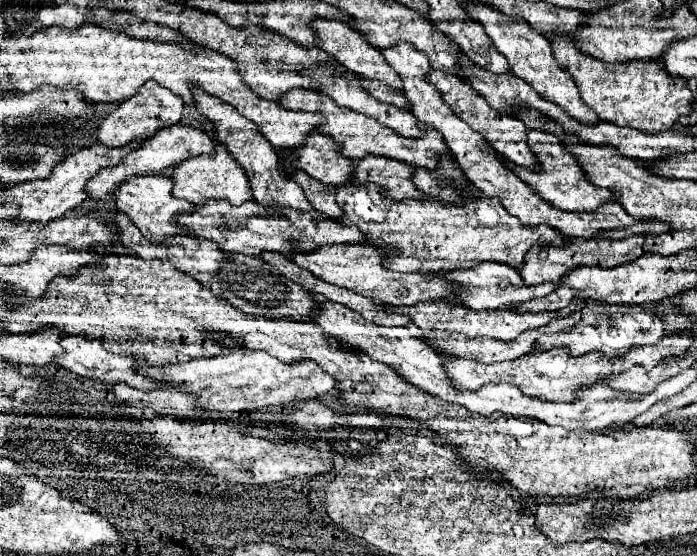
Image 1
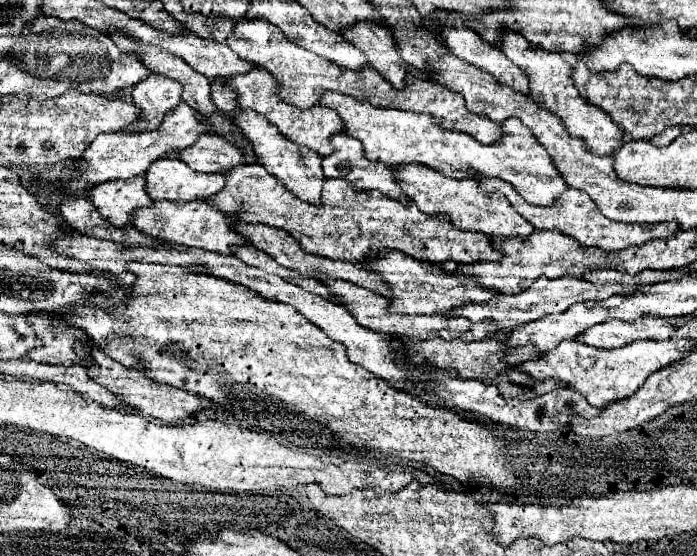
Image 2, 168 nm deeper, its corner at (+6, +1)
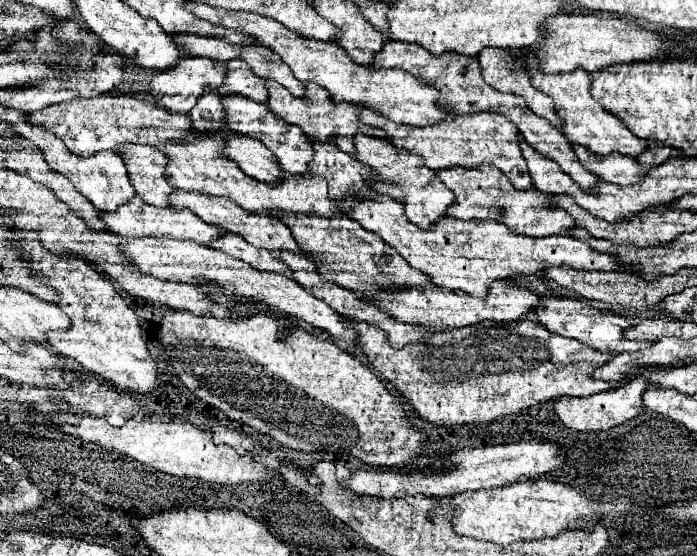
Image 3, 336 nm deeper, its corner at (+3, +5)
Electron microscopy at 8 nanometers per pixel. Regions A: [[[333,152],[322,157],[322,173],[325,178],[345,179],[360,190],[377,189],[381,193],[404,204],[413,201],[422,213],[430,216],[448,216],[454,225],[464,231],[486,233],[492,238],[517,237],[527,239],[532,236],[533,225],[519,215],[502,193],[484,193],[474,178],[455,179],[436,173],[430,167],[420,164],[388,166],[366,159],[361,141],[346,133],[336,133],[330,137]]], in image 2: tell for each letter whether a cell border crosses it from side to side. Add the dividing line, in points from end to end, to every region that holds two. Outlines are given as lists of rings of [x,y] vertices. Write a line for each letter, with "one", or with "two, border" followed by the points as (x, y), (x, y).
A: two, border (390, 166), (389, 169), (393, 179), (408, 199)

